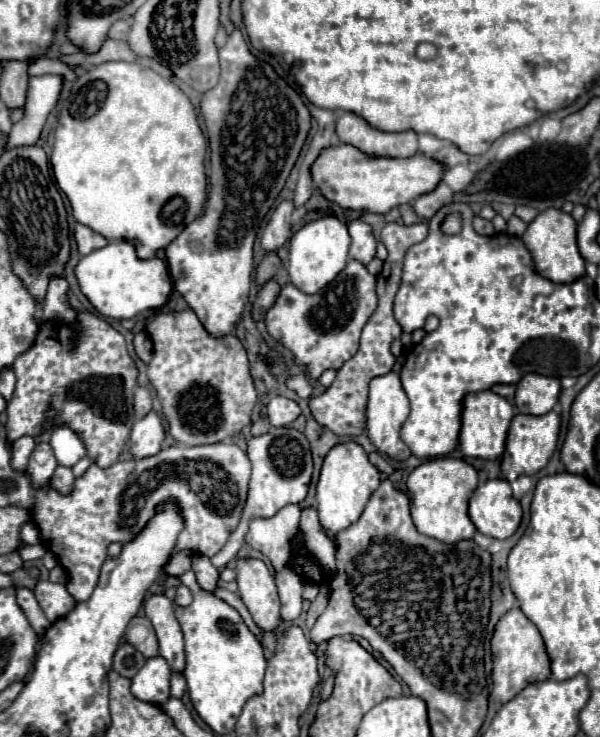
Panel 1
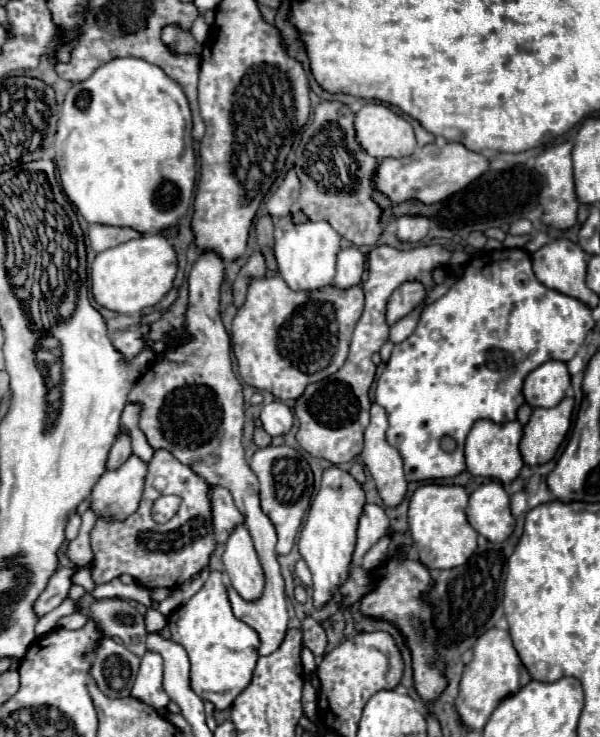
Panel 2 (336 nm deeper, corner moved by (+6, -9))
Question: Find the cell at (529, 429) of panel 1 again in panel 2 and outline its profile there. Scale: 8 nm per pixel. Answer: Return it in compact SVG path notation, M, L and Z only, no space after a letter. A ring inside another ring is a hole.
M565 397L557 407L551 409L533 409L527 425L523 427L523 437L519 443L525 465L537 467L555 457L557 447L571 427L571 413L571 397Z

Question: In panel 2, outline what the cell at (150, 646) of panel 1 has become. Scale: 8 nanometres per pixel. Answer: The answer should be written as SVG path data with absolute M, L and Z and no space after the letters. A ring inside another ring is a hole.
M101 599L89 607L105 637L117 637L135 655L143 657L145 649L145 619L143 615L121 599Z

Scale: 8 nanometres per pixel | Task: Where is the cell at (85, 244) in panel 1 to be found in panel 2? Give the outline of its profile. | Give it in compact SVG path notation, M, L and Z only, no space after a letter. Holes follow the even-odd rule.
M89 225L89 243L95 253L117 247L129 239L141 237L137 231L127 227L109 227L109 225Z

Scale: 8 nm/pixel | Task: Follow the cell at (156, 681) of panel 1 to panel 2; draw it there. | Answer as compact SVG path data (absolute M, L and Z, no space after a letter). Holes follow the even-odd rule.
M147 651L141 657L141 667L131 689L131 695L155 709L163 709L169 703L167 693L163 691L163 659L157 653Z

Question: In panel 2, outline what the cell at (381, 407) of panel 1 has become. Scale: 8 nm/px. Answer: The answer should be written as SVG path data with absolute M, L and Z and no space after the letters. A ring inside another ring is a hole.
M371 403L371 423L365 429L363 463L367 465L379 495L385 505L399 505L407 493L407 481L403 477L403 459L399 451L385 439L387 413L379 403Z

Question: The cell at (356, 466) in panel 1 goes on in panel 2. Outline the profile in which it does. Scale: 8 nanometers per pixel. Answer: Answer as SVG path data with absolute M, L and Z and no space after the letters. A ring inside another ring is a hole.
M335 465L323 471L321 489L309 507L309 515L299 537L299 553L313 573L315 607L325 605L331 599L331 591L337 591L337 587L341 587L349 575L351 553L355 549L357 521L363 513L363 507L365 493L349 471L343 471Z

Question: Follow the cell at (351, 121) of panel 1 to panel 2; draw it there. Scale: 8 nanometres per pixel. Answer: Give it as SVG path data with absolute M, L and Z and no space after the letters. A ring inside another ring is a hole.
M367 103L355 115L355 139L367 155L377 159L401 159L415 151L413 127L381 103Z

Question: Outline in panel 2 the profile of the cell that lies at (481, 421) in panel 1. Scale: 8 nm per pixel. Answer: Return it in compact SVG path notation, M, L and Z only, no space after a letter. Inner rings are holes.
M479 419L473 425L473 429L469 431L467 441L465 441L467 471L471 475L481 475L481 477L497 479L501 483L511 483L523 467L523 459L519 455L519 439L523 435L521 429L523 427L521 427L519 421L495 423L495 421L489 421L489 419Z

